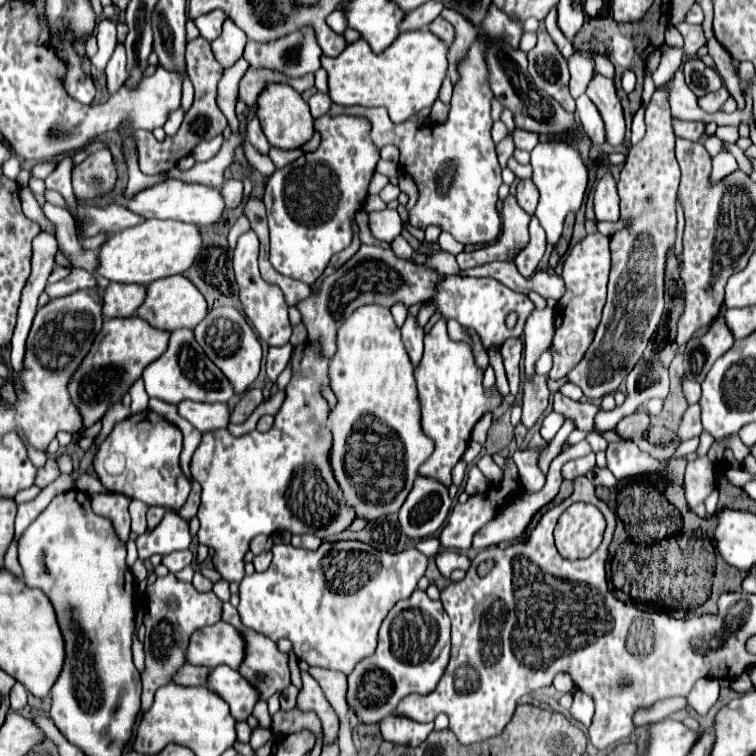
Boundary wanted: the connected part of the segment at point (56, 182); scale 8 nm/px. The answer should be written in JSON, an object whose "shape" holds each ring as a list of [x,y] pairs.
{"shape":[[[69,156],[63,158],[47,178],[49,178],[49,184],[53,184],[53,190],[59,190],[67,202],[75,200],[75,194],[71,188],[71,158]]]}

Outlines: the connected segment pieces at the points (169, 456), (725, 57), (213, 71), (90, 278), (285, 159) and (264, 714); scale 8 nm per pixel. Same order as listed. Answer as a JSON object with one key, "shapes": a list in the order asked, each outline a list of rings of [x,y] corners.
{"shapes":[[[[143,410],[113,426],[111,434],[101,442],[99,452],[95,454],[93,468],[109,492],[125,494],[127,498],[141,500],[149,506],[177,510],[185,504],[191,492],[191,484],[179,468],[181,446],[183,436],[175,424],[153,410]]],[[[711,38],[707,42],[707,48],[709,48],[709,56],[715,62],[717,74],[723,78],[723,84],[727,86],[731,98],[735,98],[735,102],[737,102],[737,110],[743,110],[745,108],[745,94],[739,84],[739,78],[737,78],[737,72],[735,72],[735,66],[733,66],[729,52],[715,38]]],[[[199,36],[197,40],[187,44],[185,58],[187,58],[187,76],[195,86],[195,100],[191,104],[191,108],[185,112],[185,118],[183,118],[183,124],[181,124],[179,132],[175,136],[165,136],[163,142],[159,142],[147,130],[135,130],[133,132],[135,140],[137,140],[137,148],[139,148],[139,168],[141,168],[141,172],[151,174],[151,176],[169,172],[171,168],[175,168],[177,162],[183,156],[189,156],[191,150],[199,142],[211,140],[213,136],[221,134],[227,126],[227,120],[225,120],[223,112],[217,106],[217,82],[223,76],[223,66],[219,66],[219,62],[215,60],[215,56],[211,52],[211,44]]],[[[73,266],[71,268],[71,274],[55,284],[47,284],[45,292],[51,296],[51,298],[61,298],[61,296],[67,296],[71,292],[77,292],[77,290],[83,290],[83,288],[95,288],[97,286],[97,278],[93,272],[87,272],[85,268],[77,268]]],[[[271,148],[269,158],[273,160],[273,164],[275,164],[277,168],[283,168],[283,166],[291,164],[293,160],[297,160],[299,156],[303,156],[303,154],[305,154],[305,152],[301,152],[301,150],[289,150],[289,152],[285,152],[285,150],[279,150],[279,148]]],[[[259,701],[254,707],[252,715],[256,717],[260,725],[266,729],[271,729],[272,720],[268,712],[267,702]]]]}

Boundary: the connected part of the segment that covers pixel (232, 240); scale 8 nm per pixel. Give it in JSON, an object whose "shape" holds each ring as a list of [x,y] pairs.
{"shape":[[[241,215],[228,233],[228,244],[232,250],[236,247],[238,236],[250,230],[250,222],[245,215]]]}

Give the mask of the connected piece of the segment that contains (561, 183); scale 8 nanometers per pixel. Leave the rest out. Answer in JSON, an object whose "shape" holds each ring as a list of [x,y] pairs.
{"shape":[[[561,140],[539,142],[531,150],[531,166],[532,181],[537,184],[541,194],[534,216],[547,232],[547,242],[555,246],[561,238],[565,216],[569,212],[577,212],[583,204],[589,182],[588,171],[575,146]]]}

